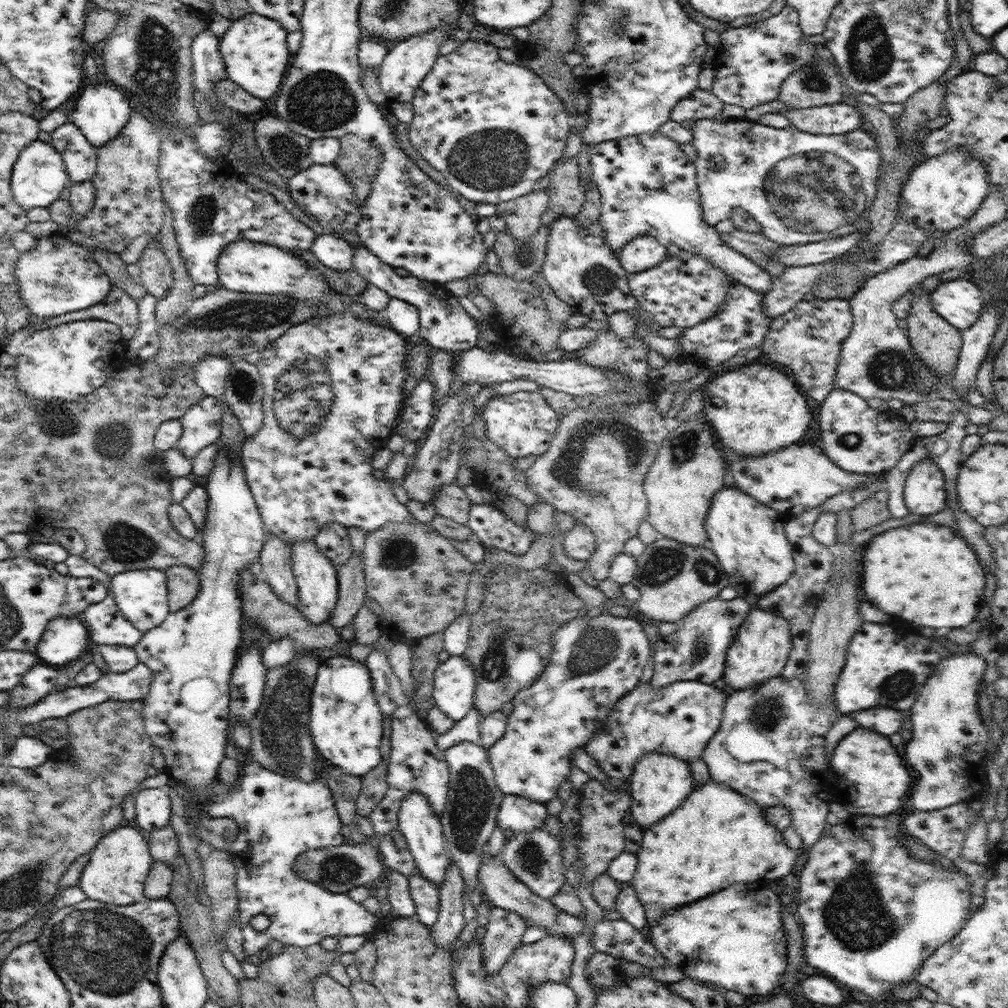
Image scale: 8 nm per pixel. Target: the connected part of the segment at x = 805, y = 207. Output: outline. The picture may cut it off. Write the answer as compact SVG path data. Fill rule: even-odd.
M730 118L728 120L724 120L724 121L719 121L716 119L700 119L694 122L694 124L692 124L691 126L691 130L690 132L692 132L693 134L693 139L692 139L692 144L695 146L696 152L697 152L697 157L694 160L694 166L696 168L696 172L697 172L697 185L698 185L698 190L699 190L699 194L700 194L700 204L702 206L702 212L703 212L703 216L704 216L704 220L705 220L705 224L708 224L709 226L715 227L715 225L720 222L723 221L724 219L730 219L732 216L732 211L734 210L734 207L742 207L742 210L748 212L748 214L752 215L752 217L754 217L754 219L756 219L756 221L758 221L758 225L761 227L762 230L762 234L764 234L766 236L766 238L768 238L769 240L772 240L775 244L778 245L788 245L788 246L792 246L792 245L796 245L796 244L808 244L808 243L816 243L816 242L820 242L822 240L827 240L830 239L832 237L840 237L840 236L847 236L850 235L851 233L854 233L855 230L859 230L862 226L863 222L866 222L866 218L868 218L870 209L872 209L872 202L874 202L875 198L876 198L876 190L878 189L878 185L879 185L879 180L880 180L880 171L881 171L881 166L882 166L882 154L880 154L880 150L878 150L878 145L877 142L875 141L874 138L872 138L872 136L868 135L868 133L862 131L861 129L856 129L853 131L850 131L848 133L844 133L844 134L837 134L837 135L815 135L814 133L810 133L810 132L802 132L802 130L800 130L798 127L795 127L794 125L789 125L786 128L774 128L772 126L767 126L767 125L762 125L760 123L758 123L758 121L754 121L754 120L748 120L746 118ZM716 154L720 154L720 156L724 157L724 164L726 164L725 166L722 166L722 168L720 168L720 170L711 170L708 167L708 160L710 160L710 158L712 158L712 156L716 156Z

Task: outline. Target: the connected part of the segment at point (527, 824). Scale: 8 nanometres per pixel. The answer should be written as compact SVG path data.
M505 794L497 814L497 825L502 828L507 841L514 833L545 826L548 815L546 803L520 795Z

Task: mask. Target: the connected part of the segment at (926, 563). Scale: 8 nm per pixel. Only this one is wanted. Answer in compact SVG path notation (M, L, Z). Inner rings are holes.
M912 524L886 530L868 544L868 548L864 550L864 576L860 587L863 599L882 608L884 612L896 614L922 626L948 626L952 629L968 626L976 618L976 604L980 604L984 596L984 580L986 576L982 566L978 564L974 550L950 526Z

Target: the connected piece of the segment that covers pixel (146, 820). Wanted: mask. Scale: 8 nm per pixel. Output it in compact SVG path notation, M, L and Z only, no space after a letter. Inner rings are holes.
M146 788L135 796L136 818L140 828L152 832L170 822L170 797L166 790Z

